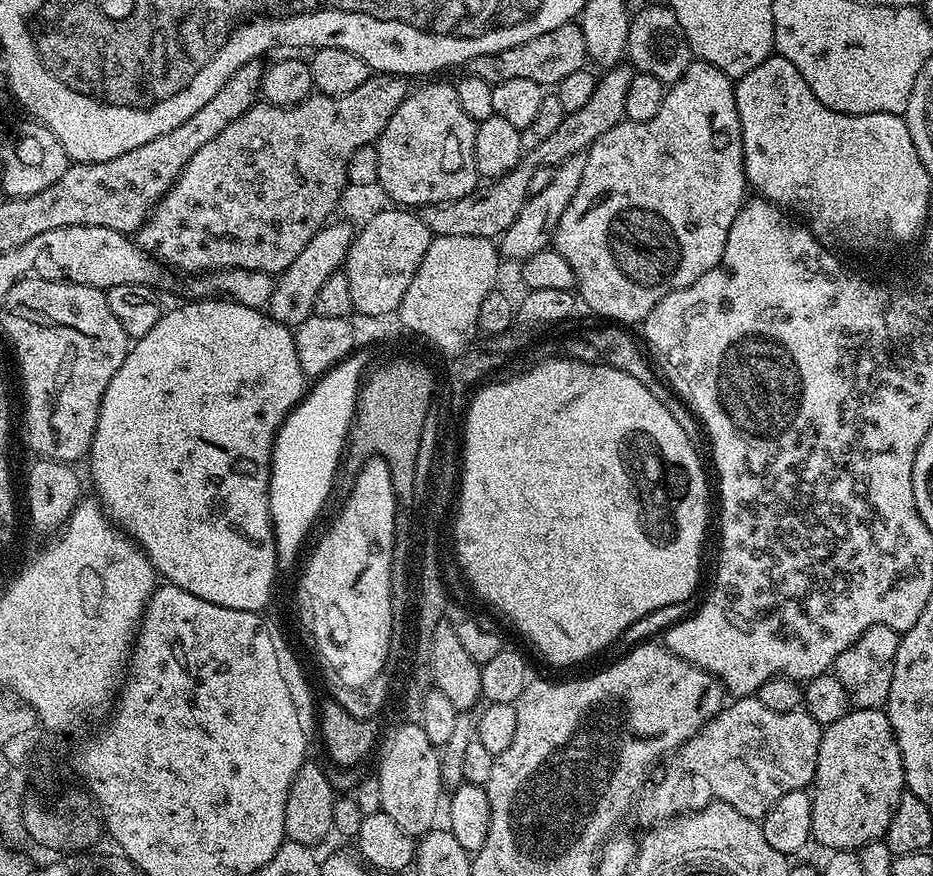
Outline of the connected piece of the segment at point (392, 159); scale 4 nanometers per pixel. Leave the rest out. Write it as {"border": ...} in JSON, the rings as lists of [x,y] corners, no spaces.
{"border":[[[424,82],[421,88],[413,87],[408,95],[404,97],[404,101],[398,106],[398,110],[394,110],[394,114],[390,118],[390,122],[386,122],[386,126],[382,130],[380,139],[376,141],[376,149],[378,150],[378,184],[384,187],[384,192],[393,200],[393,205],[407,206],[412,210],[419,210],[425,204],[445,204],[451,200],[462,198],[466,194],[476,191],[478,187],[478,177],[476,174],[476,159],[474,158],[474,138],[476,137],[477,121],[470,118],[470,114],[466,114],[466,110],[462,110],[462,102],[458,102],[458,94],[456,93],[455,83],[449,84],[428,84],[432,82]]]}

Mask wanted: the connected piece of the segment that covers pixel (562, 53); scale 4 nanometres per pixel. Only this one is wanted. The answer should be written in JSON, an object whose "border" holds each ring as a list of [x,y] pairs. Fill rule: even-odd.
{"border":[[[579,23],[554,26],[554,30],[546,30],[546,34],[538,34],[538,38],[530,38],[530,42],[522,42],[518,46],[510,46],[495,54],[482,54],[468,61],[467,75],[482,78],[487,84],[501,84],[510,78],[526,78],[530,82],[538,82],[545,86],[555,86],[580,68],[589,63],[586,50],[586,38],[582,38]]]}

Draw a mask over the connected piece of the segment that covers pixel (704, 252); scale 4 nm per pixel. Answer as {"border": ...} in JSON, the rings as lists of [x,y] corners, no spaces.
{"border":[[[701,58],[693,59],[682,78],[675,80],[664,93],[662,110],[654,114],[646,122],[634,122],[630,119],[621,120],[618,126],[606,130],[602,138],[595,140],[586,153],[582,182],[578,186],[578,194],[570,198],[570,206],[562,210],[562,218],[558,222],[554,233],[554,251],[562,254],[566,262],[570,262],[570,270],[574,270],[574,278],[578,285],[578,296],[581,301],[588,303],[592,312],[605,316],[605,321],[615,322],[620,326],[639,325],[658,306],[666,294],[679,288],[685,288],[694,283],[702,274],[720,263],[722,254],[726,250],[726,238],[730,234],[730,226],[744,205],[746,199],[746,181],[744,179],[744,147],[740,133],[740,119],[736,105],[736,89],[734,80],[714,65],[708,64]]]}

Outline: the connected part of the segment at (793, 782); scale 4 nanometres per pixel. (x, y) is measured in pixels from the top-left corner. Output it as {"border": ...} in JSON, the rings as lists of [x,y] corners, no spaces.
{"border":[[[755,695],[742,696],[733,699],[721,708],[713,720],[706,722],[695,740],[687,740],[677,751],[671,753],[666,771],[677,772],[680,780],[692,783],[690,795],[697,809],[713,802],[729,804],[734,806],[734,810],[738,810],[738,814],[746,814],[746,818],[759,822],[770,810],[770,806],[774,806],[774,802],[782,798],[782,794],[803,792],[815,781],[821,735],[822,725],[807,710],[769,710],[756,700]]]}

